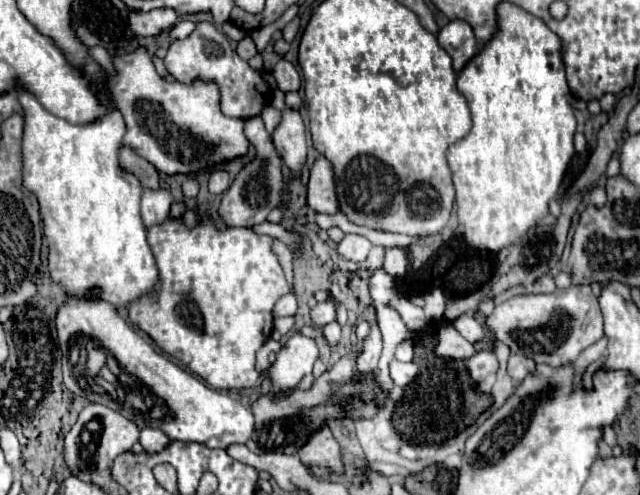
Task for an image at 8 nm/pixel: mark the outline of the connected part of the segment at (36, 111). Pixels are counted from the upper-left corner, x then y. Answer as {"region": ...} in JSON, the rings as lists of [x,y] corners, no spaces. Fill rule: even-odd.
{"region":[[[18,87],[16,93],[24,109],[24,187],[32,191],[40,203],[44,235],[50,247],[48,269],[52,279],[60,283],[68,295],[82,297],[86,291],[90,291],[90,287],[98,287],[100,295],[108,303],[116,307],[128,307],[136,297],[148,293],[156,285],[158,277],[146,227],[140,217],[142,185],[134,173],[120,167],[120,149],[126,133],[122,113],[110,103],[108,111],[100,119],[86,125],[74,125],[48,113],[26,89]]]}

